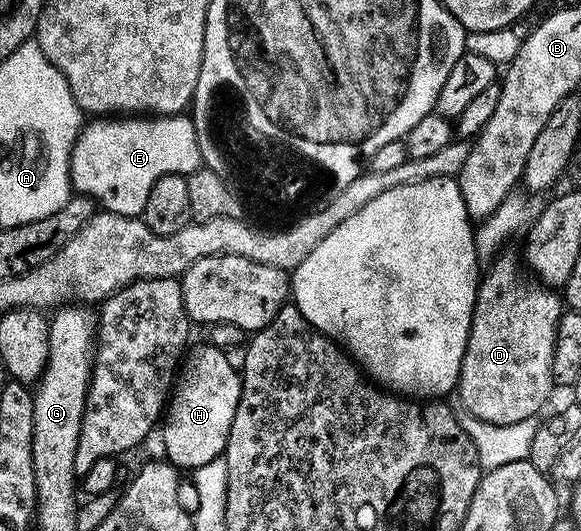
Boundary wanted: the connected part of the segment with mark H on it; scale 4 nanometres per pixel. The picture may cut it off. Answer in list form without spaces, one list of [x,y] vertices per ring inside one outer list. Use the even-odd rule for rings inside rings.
[[[204,342],[197,348],[189,347],[183,357],[182,371],[177,373],[160,428],[165,457],[177,466],[182,464],[182,446],[210,446],[220,450],[228,440],[241,388],[241,373],[236,364],[228,361],[228,356],[225,349]]]

